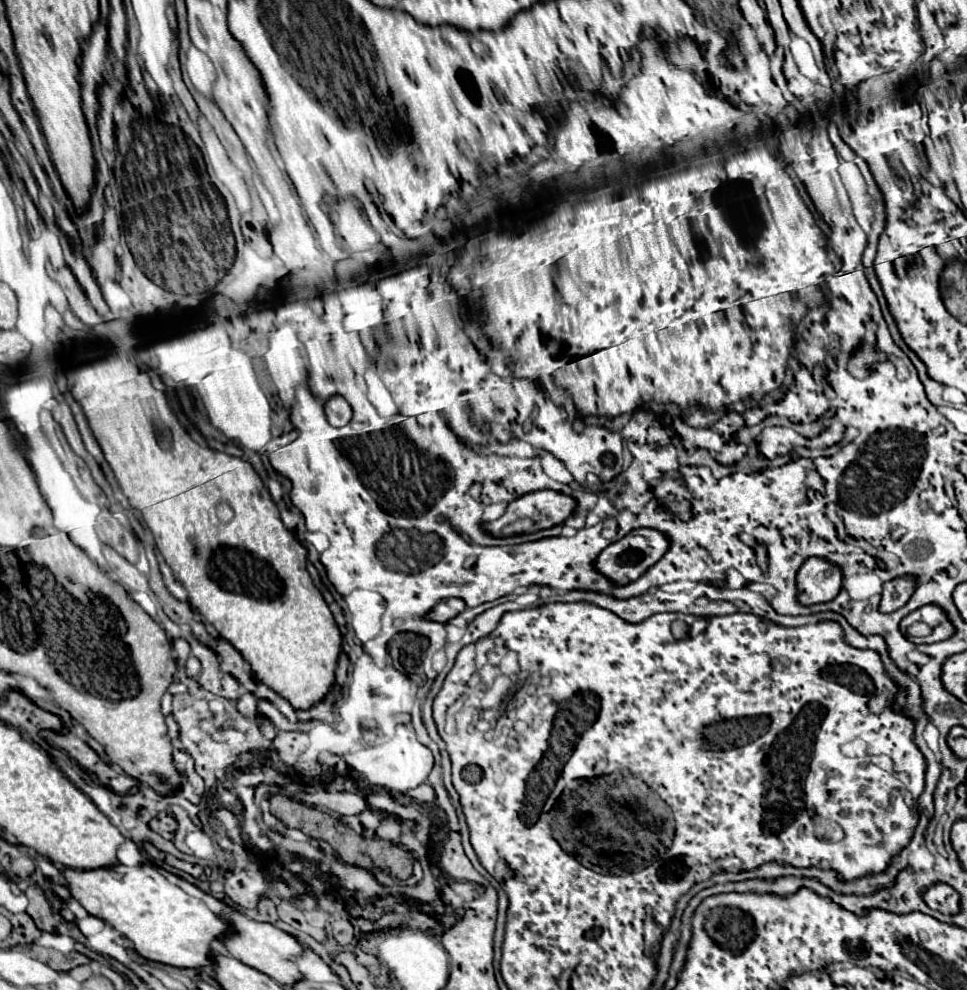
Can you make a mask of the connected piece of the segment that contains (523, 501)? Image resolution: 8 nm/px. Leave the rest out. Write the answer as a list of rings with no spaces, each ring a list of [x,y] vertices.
[[[535,491],[511,501],[505,515],[497,521],[485,523],[485,529],[495,537],[505,537],[511,535],[507,527],[525,517],[535,519],[535,527],[531,531],[547,529],[553,525],[561,525],[569,515],[573,515],[575,507],[577,501],[571,495],[563,495],[559,491]]]

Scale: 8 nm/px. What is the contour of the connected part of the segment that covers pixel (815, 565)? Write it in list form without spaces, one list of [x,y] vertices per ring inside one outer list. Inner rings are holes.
[[[809,557],[797,573],[799,601],[803,605],[831,601],[843,587],[843,575],[835,563],[819,557]]]

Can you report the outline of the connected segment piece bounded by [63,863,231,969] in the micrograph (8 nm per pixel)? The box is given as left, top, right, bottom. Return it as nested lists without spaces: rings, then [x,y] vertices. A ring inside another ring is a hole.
[[[119,863],[93,871],[65,869],[63,875],[71,895],[91,915],[107,921],[129,937],[137,953],[149,961],[187,969],[213,965],[211,943],[231,933],[229,923],[219,919],[201,899],[187,895],[153,867],[125,867]]]

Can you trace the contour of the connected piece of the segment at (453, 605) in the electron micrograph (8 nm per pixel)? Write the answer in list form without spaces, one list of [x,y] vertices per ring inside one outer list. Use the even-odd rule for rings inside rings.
[[[457,597],[443,599],[441,603],[437,603],[437,605],[433,607],[433,611],[429,613],[429,619],[435,619],[435,621],[445,623],[445,621],[453,619],[455,615],[459,615],[461,611],[465,611],[465,609],[467,609],[467,605],[465,605],[463,599],[457,599]]]

